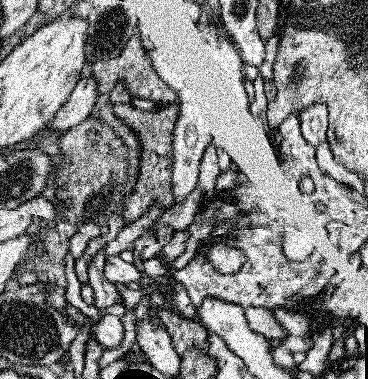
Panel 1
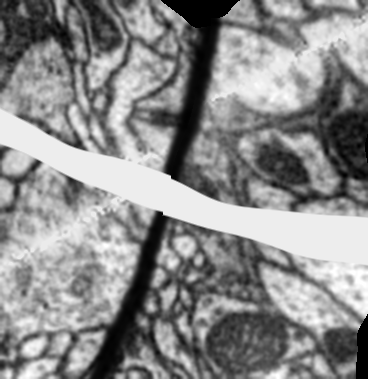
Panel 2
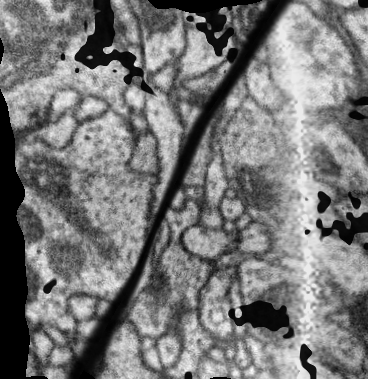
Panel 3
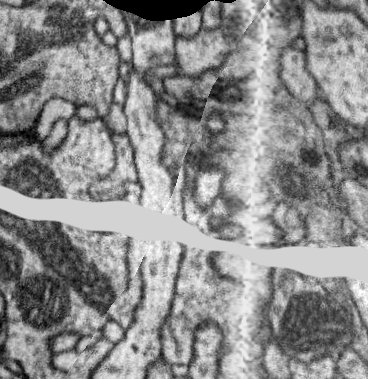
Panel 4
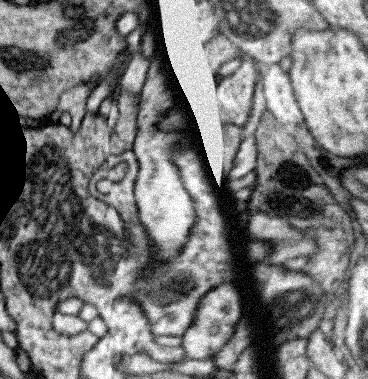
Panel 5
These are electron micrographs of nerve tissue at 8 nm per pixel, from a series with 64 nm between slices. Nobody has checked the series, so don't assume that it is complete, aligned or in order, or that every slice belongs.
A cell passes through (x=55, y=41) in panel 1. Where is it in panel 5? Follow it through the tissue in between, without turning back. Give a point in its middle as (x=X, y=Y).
(x=345, y=112)

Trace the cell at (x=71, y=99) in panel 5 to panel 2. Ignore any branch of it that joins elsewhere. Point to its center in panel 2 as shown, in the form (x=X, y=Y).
(x=0, y=194)

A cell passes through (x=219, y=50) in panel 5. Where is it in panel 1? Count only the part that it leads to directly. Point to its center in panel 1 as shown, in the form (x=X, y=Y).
(x=131, y=64)

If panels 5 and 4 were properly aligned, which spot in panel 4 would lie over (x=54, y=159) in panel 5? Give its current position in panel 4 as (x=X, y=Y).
(x=33, y=169)

